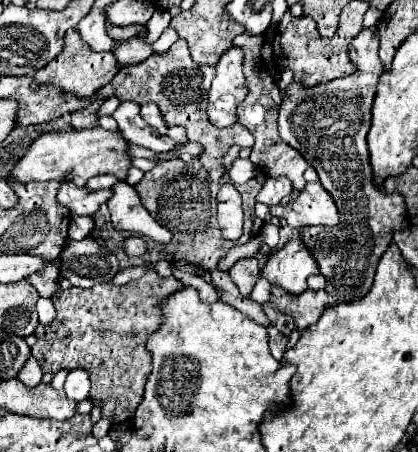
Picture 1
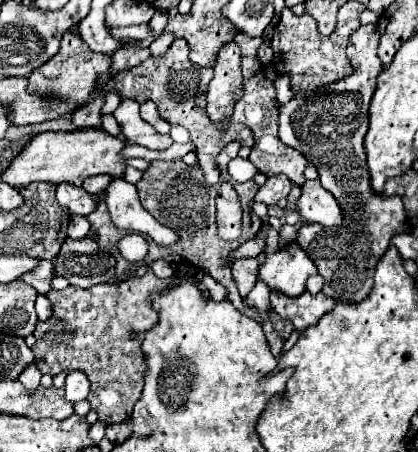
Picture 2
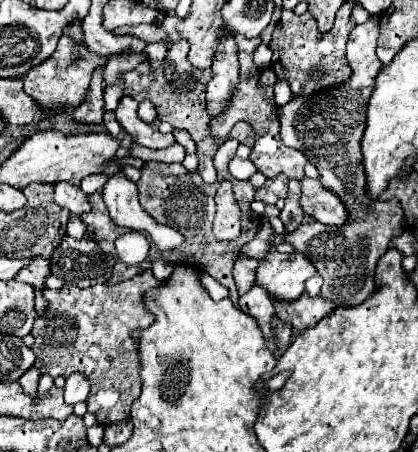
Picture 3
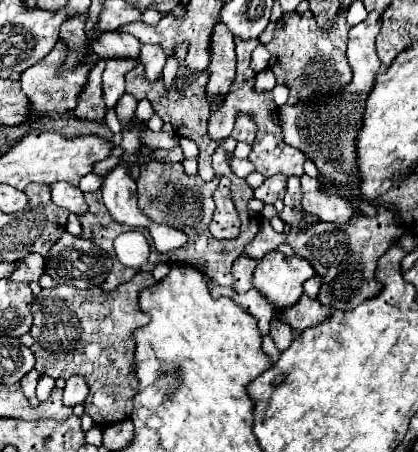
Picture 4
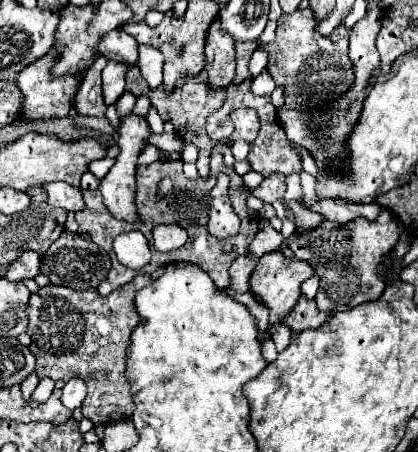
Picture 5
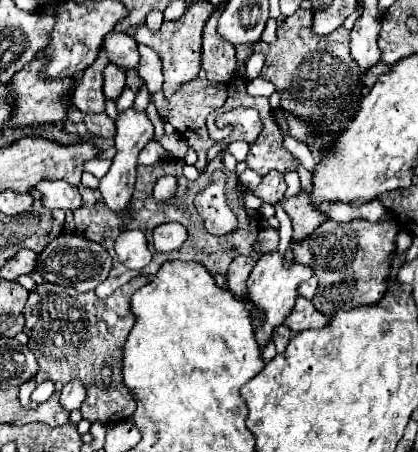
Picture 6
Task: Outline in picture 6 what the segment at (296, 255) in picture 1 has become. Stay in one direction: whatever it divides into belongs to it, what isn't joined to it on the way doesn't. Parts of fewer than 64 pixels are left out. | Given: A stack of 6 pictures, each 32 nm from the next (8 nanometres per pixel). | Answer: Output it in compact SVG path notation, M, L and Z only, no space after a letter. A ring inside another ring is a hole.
M268 252L268 254L262 254L260 260L256 262L250 278L248 278L248 300L260 310L264 312L264 318L260 316L254 316L254 326L256 326L256 340L260 346L264 346L270 336L272 336L272 330L276 326L282 324L282 320L288 316L290 308L294 308L294 302L298 298L298 286L308 280L314 272L304 266L304 264L298 264L298 262L288 262L284 260L282 254L278 252Z

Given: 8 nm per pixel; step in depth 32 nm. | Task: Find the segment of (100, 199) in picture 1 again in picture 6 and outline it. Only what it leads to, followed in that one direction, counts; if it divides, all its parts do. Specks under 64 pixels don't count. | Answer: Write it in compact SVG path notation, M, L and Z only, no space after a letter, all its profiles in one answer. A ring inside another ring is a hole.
M42 180L36 188L42 192L42 196L44 196L42 202L50 210L54 210L54 208L76 210L76 208L82 206L82 198L80 198L78 188L76 186L70 186L64 180L54 180L54 182Z

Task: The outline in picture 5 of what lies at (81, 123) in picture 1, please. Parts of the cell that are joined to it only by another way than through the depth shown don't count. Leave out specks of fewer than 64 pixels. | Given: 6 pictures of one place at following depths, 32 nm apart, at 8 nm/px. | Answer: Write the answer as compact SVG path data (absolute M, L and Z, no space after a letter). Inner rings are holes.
M98 56L92 68L84 74L84 80L76 92L76 106L74 110L84 116L104 116L106 104L102 98L102 70L106 66L106 58Z

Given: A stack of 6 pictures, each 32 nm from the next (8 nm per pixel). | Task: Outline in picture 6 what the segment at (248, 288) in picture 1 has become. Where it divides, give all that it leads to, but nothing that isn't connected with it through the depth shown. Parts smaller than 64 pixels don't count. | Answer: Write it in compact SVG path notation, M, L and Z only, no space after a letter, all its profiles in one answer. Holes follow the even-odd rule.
M238 256L232 260L230 270L228 270L228 290L236 294L238 298L246 292L246 280L254 268L256 260L252 256Z

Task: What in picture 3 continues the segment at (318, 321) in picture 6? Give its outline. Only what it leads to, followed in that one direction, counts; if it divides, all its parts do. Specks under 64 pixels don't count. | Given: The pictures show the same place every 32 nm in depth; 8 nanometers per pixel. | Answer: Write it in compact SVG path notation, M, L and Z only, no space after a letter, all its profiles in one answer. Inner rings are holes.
M302 294L298 300L292 302L274 300L274 308L282 320L290 322L294 330L302 332L310 326L316 326L326 314L330 314L334 310L334 304L328 304L328 300L324 300L322 296Z

